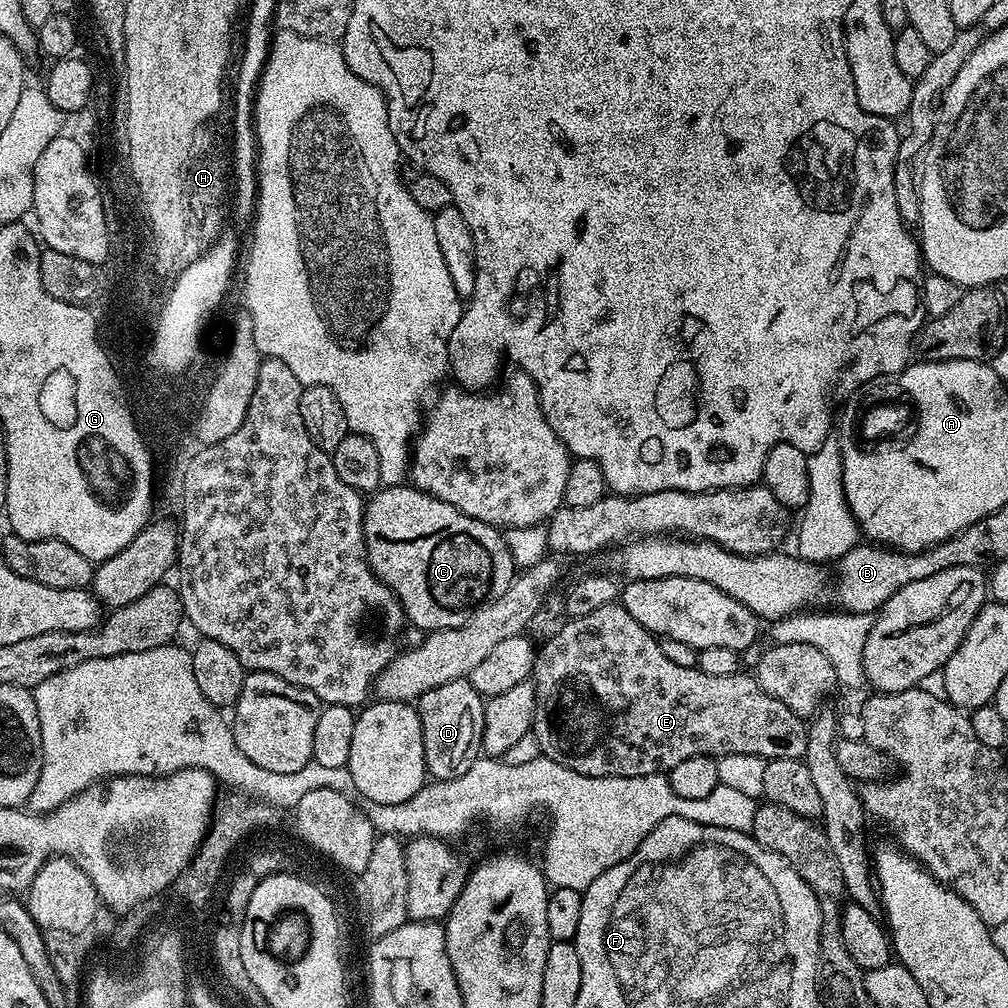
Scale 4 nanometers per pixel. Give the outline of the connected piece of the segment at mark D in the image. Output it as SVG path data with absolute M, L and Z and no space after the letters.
M466 678L434 686L434 690L426 690L426 694L415 701L414 707L422 722L427 775L432 780L462 778L462 774L466 774L466 770L470 770L470 766L480 759L485 703L485 697L480 696Z

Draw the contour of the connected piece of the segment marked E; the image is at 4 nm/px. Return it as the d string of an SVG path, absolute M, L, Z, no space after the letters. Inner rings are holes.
M617 602L602 606L599 610L592 611L585 616L573 616L565 622L562 630L539 645L536 653L536 664L532 668L530 677L536 685L536 713L532 719L531 733L537 736L541 753L548 756L554 762L574 770L578 774L587 776L655 776L657 774L671 773L678 762L686 762L686 758L695 756L711 756L719 758L730 754L754 754L763 760L774 758L794 758L803 760L806 754L806 742L808 741L808 725L805 717L794 714L778 698L770 698L762 686L758 686L755 675L737 674L726 678L714 678L714 674L706 674L695 666L685 668L670 662L662 652L659 639L653 633L647 632L637 620L628 613L623 603Z

